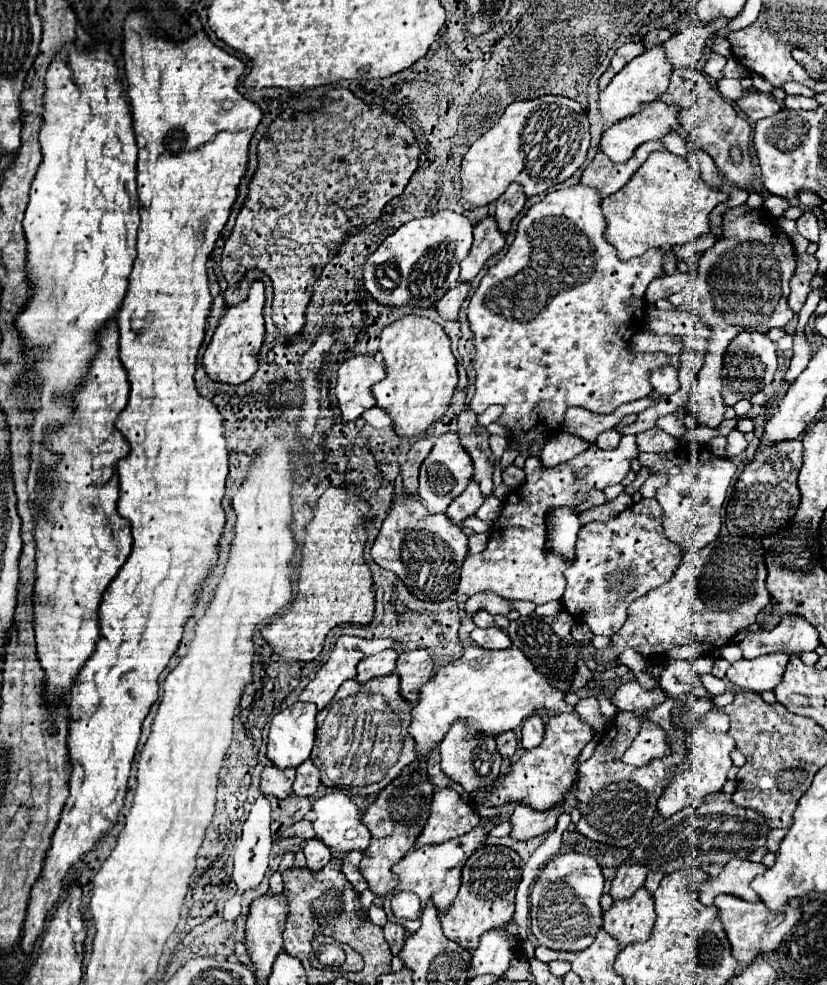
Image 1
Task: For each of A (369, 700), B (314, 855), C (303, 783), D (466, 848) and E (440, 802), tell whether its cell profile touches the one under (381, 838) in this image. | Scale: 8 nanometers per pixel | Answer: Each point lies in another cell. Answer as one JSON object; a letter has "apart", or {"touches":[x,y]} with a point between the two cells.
{"A":{"touches":[387,784]},"B":"apart","C":"apart","D":{"touches":[395,874]},"E":{"touches":[427,819]}}

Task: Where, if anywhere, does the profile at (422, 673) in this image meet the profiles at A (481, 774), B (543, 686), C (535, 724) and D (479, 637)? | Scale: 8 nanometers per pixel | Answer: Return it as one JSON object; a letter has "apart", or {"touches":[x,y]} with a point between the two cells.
{"A":"apart","B":{"touches":[421,688]},"C":"apart","D":"apart"}

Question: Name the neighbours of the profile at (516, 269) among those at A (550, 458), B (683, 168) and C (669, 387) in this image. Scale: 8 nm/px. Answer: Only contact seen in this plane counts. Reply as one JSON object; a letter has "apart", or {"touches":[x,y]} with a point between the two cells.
{"A":{"touches":[552,434]},"B":{"touches":[613,245]},"C":{"touches":[653,370]}}

